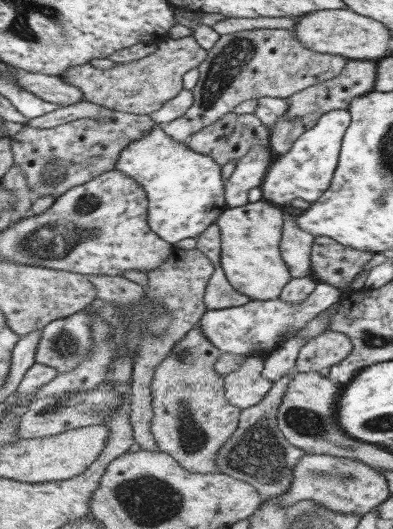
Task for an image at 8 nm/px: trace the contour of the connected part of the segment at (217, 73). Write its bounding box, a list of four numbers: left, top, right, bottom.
[162,29,345,144]

